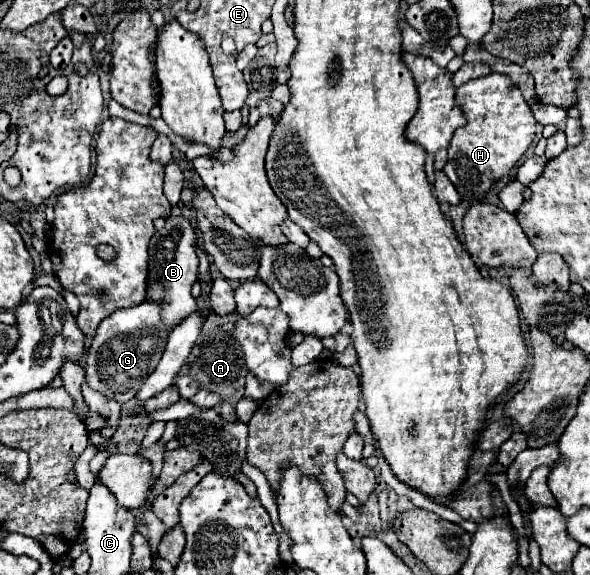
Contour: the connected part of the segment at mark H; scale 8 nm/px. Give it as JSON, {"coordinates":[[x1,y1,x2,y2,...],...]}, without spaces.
{"coordinates":[[496,72,460,86,456,90,456,106,464,112,468,122,452,136,444,174,460,192,462,202,474,206,486,200,492,186,504,174,510,174,514,164,528,150,536,136,536,120,520,90,508,76]]}

